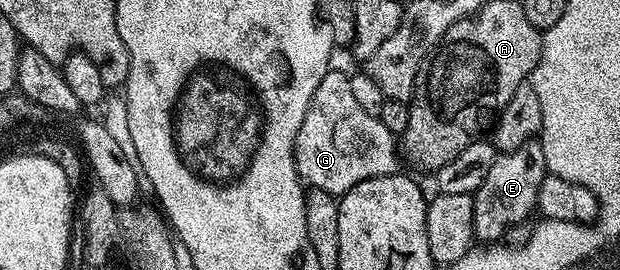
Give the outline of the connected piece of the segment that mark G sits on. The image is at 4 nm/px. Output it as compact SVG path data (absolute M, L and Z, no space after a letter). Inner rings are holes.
M337 70L329 71L309 99L303 126L299 126L293 143L293 161L298 177L309 188L318 188L340 198L347 190L359 186L359 182L394 175L398 171L397 156L399 160L399 144L393 132L387 130L381 120L373 122L373 116L367 118L367 114L359 110L359 102L355 102L355 97L351 96L349 76ZM361 136L363 144L367 140L367 152L347 152L357 146L357 138Z

